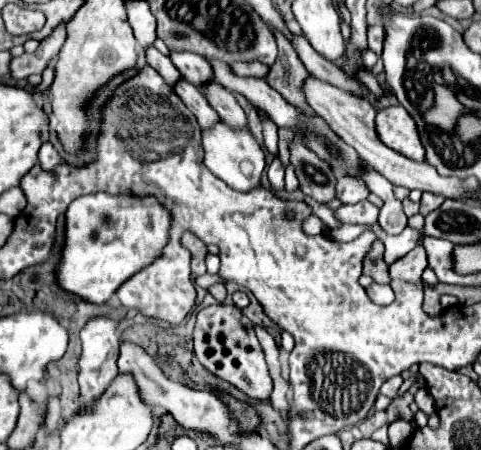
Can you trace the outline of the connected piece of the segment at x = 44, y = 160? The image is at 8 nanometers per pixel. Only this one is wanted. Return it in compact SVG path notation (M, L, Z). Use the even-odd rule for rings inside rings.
M45 142L45 144L39 148L39 164L41 164L41 168L53 170L59 162L61 162L59 152L53 148L51 142Z

